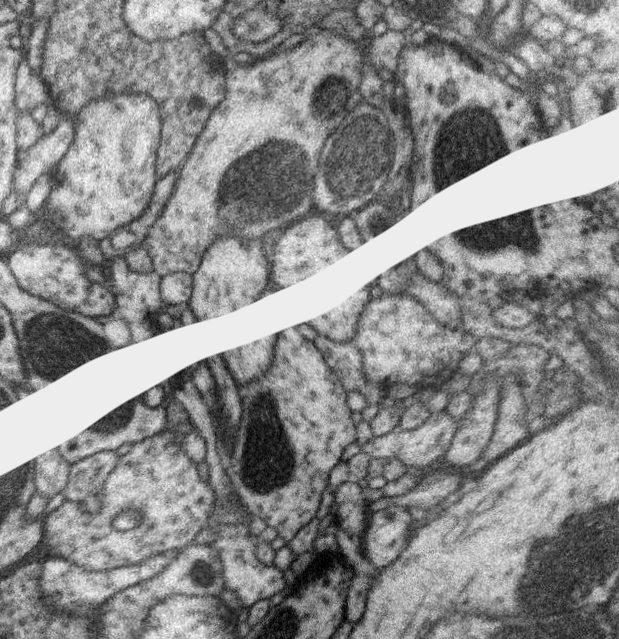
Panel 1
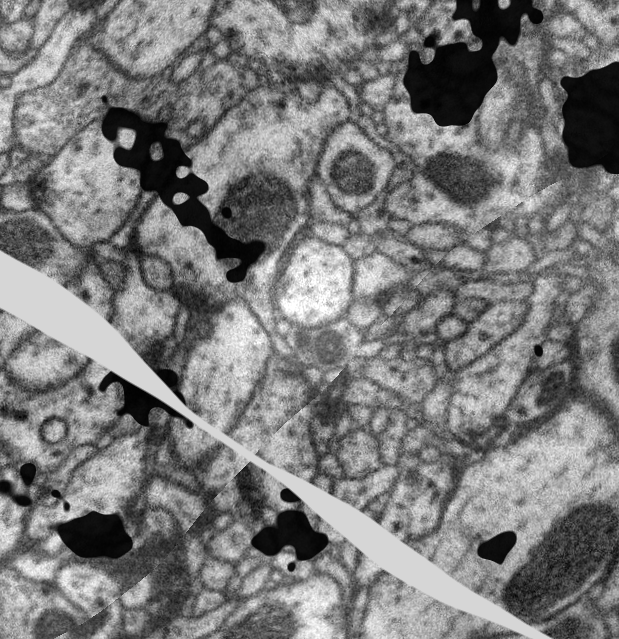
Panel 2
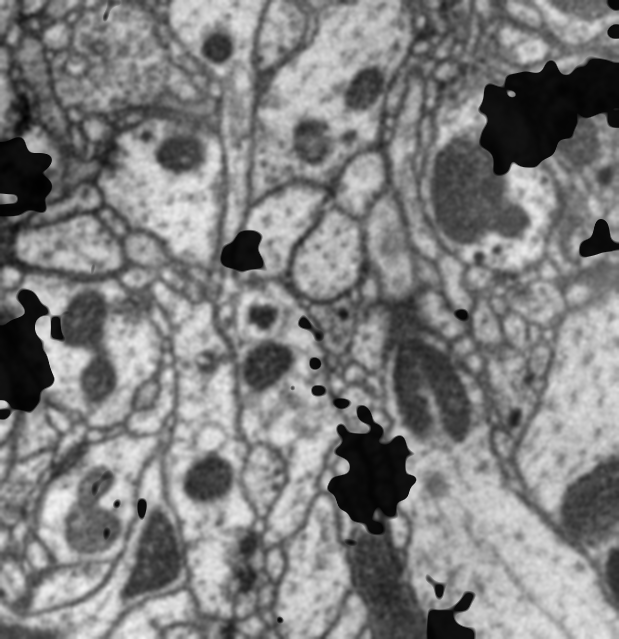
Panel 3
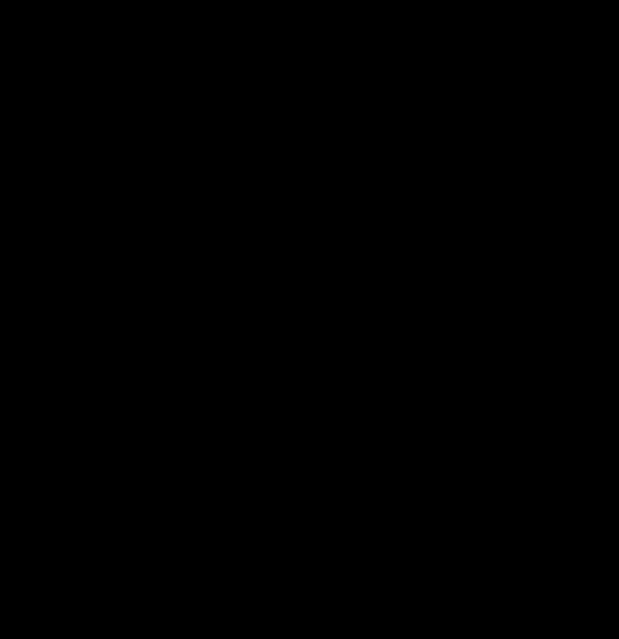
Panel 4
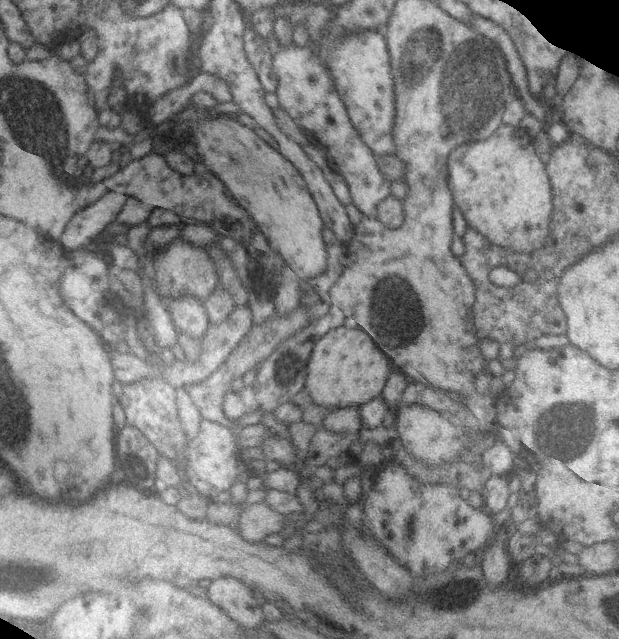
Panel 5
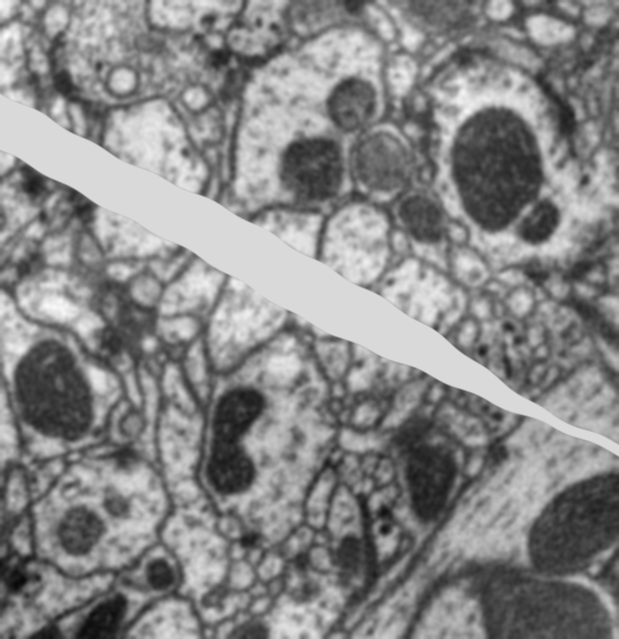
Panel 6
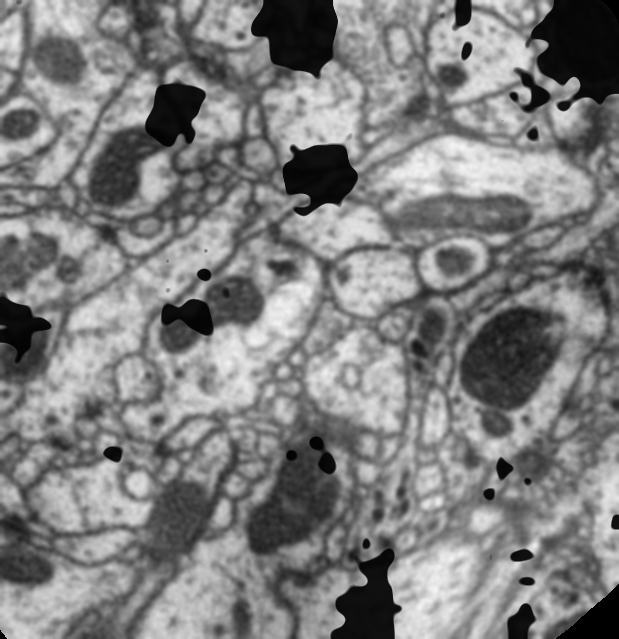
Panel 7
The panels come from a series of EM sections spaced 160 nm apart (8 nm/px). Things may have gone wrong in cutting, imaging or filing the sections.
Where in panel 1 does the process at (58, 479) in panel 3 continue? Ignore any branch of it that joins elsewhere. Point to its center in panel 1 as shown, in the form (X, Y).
(152, 477)

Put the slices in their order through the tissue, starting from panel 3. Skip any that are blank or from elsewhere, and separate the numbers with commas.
3, 7, 6, 1, 2, 5

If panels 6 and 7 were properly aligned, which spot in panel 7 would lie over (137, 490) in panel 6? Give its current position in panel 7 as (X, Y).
(93, 274)

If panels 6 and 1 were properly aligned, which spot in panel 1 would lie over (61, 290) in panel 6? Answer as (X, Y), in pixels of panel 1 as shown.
(56, 265)

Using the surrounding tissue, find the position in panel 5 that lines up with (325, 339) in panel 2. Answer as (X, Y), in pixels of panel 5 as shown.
(298, 364)

